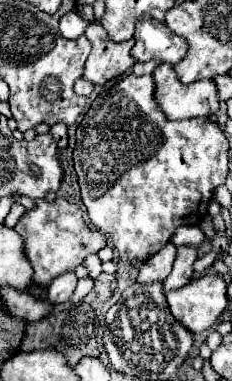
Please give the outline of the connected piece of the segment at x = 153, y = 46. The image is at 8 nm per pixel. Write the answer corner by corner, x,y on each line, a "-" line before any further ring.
142,17
138,21
134,41
136,45
132,49
132,57
140,63
158,61
178,65
188,51
188,45
182,37
174,35
164,23
150,17

